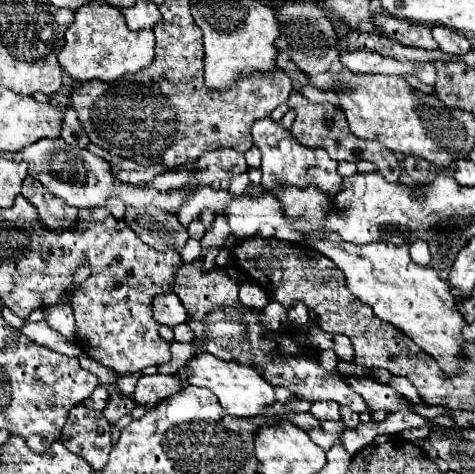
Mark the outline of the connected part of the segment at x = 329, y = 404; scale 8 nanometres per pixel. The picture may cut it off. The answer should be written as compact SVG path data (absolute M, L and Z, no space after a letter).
M316 401L316 403L312 403L310 413L316 415L316 419L336 419L336 421L340 421L340 405L336 401Z

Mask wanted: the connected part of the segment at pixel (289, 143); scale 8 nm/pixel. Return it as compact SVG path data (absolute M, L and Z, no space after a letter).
M270 117L258 119L252 127L254 145L262 153L262 187L270 189L276 179L280 179L286 185L292 187L318 187L324 193L336 193L342 187L342 177L336 173L336 161L328 157L324 149L308 149L300 145L288 129L280 127L278 121L272 121Z

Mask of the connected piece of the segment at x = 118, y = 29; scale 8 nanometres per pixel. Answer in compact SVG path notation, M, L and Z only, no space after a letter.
M92 1L76 11L74 23L66 31L66 45L58 55L60 65L72 79L78 81L116 81L124 73L136 73L148 67L154 59L154 33L150 29L130 31L120 9Z

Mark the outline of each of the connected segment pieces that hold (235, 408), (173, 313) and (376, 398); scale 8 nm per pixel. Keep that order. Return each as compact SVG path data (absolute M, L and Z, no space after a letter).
M198 353L198 355L194 355L188 361L188 365L190 365L190 371L192 371L192 375L188 377L188 383L210 389L218 397L222 409L228 415L232 415L232 417L254 417L262 409L266 409L266 407L270 407L270 405L276 403L274 387L258 371L254 371L250 367L238 365L234 361L218 359L214 355L210 355L210 353Z
M172 291L166 295L158 295L152 303L152 311L154 311L154 319L162 325L174 327L174 325L186 323L186 311L184 311L180 299L176 299L176 295Z
M348 379L348 383L352 385L352 389L358 395L364 397L364 401L368 403L368 407L372 411L384 409L384 411L392 413L392 411L400 411L400 409L412 409L412 403L390 385L382 385L382 383L376 383L372 379L362 379L362 381Z

